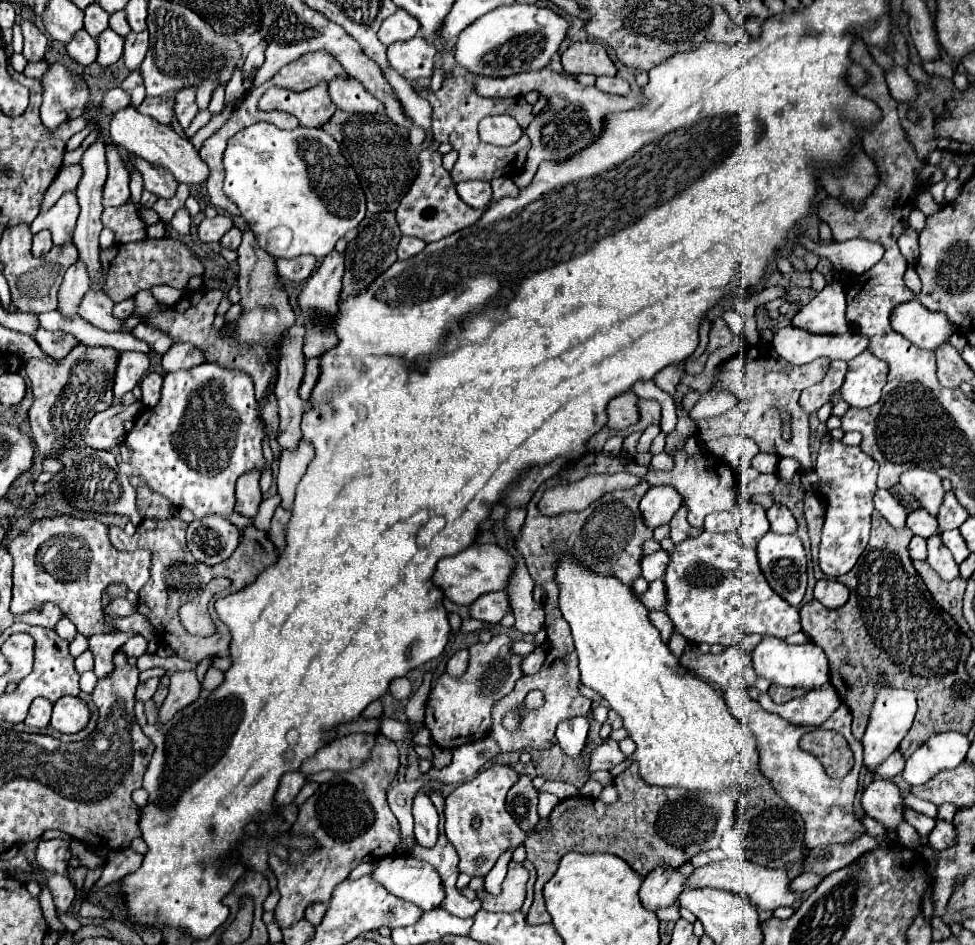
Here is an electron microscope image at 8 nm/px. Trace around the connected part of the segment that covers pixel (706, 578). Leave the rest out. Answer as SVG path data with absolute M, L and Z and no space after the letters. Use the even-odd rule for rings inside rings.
M704 531L700 537L694 537L690 541L684 541L680 545L676 545L676 551L670 555L670 565L666 569L666 575L664 575L664 583L666 583L666 591L668 591L668 607L666 607L666 613L668 617L672 619L674 627L686 637L686 641L690 643L702 643L706 641L708 645L714 645L714 643L720 643L724 647L730 647L730 645L736 645L740 643L746 635L750 633L760 633L760 635L772 635L772 637L786 637L786 635L792 635L796 631L800 631L800 615L798 615L798 609L792 607L790 603L786 603L784 599L780 599L768 585L766 577L762 575L760 571L760 565L758 565L758 559L756 559L756 541L742 541L738 535L734 537L734 533L708 533Z

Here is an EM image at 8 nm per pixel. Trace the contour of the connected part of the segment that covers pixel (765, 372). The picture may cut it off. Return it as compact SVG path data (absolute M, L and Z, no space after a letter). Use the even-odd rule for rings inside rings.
M770 343L754 345L746 349L744 353L730 357L714 375L710 389L712 391L724 389L732 393L736 397L736 405L724 415L696 421L694 427L696 427L698 437L704 443L708 443L726 435L748 435L758 443L760 451L774 453L778 457L794 457L802 465L804 473L812 471L812 455L808 447L808 435L810 435L808 413L798 405L798 397L802 389L822 381L822 377L828 371L828 365L830 365L828 357L818 357L816 361L808 365L792 365L784 361ZM784 411L790 413L790 429L792 429L790 439L782 437L782 427L784 427L782 413Z

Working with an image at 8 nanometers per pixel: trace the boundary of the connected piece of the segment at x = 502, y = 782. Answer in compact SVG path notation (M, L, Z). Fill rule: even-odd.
M494 763L492 767L476 773L470 781L464 781L460 787L456 787L446 797L444 835L448 837L448 841L458 851L458 857L460 857L458 871L460 873L468 873L470 877L486 877L504 851L514 851L528 837L528 831L524 831L504 807L506 793L514 785L516 777L518 777L518 773L512 767ZM474 815L480 817L478 831L474 831L470 827L470 821ZM478 855L486 857L486 863L480 867L476 867L476 863L472 863Z

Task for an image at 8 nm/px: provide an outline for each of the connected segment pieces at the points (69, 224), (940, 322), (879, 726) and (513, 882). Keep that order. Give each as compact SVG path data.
M74 191L64 193L56 205L48 211L48 213L40 213L32 223L30 223L30 231L32 235L40 233L42 229L52 233L52 241L54 245L64 245L72 241L72 229L76 225L76 217L78 217L78 197Z
M918 299L892 311L892 329L922 349L938 349L954 335L954 323L944 313L932 313Z
M882 685L878 689L872 713L870 713L870 721L866 727L866 733L862 737L862 745L864 745L864 765L868 771L874 771L878 765L882 765L888 755L892 755L900 741L904 739L904 735L908 733L912 719L916 715L916 697L912 691L906 689L892 689L888 685Z
M510 861L508 875L502 883L502 893L498 897L490 897L486 891L478 893L480 899L484 899L486 911L496 913L514 913L524 905L526 899L526 883L528 883L528 869L522 863Z

